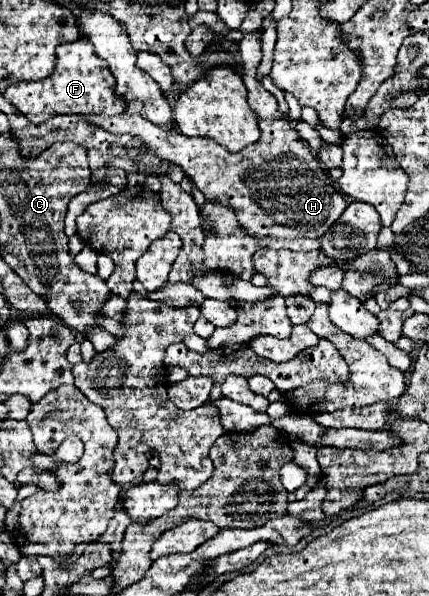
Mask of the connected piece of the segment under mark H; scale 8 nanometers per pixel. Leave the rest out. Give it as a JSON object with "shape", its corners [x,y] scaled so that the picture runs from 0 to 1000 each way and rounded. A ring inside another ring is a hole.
{"shape":[[[576,55],[562,69],[557,69],[557,89],[562,89],[562,102],[566,102],[566,136],[576,143],[576,173],[580,180],[599,190],[604,200],[604,220],[608,230],[599,240],[590,240],[585,247],[571,247],[557,257],[538,257],[524,247],[510,247],[510,240],[501,240],[497,233],[445,233],[431,227],[417,227],[413,220],[385,220],[338,200],[329,200],[324,193],[268,193],[268,196],[240,196],[240,193],[198,193],[203,203],[212,206],[231,206],[231,213],[245,213],[259,223],[301,223],[301,227],[319,227],[338,237],[338,243],[347,247],[352,257],[394,267],[399,273],[417,277],[436,297],[445,297],[445,304],[464,314],[464,320],[506,341],[520,341],[524,347],[538,347],[538,354],[548,354],[557,378],[594,401],[608,398],[646,398],[646,401],[702,401],[702,398],[748,398],[786,367],[790,361],[804,354],[809,337],[800,327],[790,327],[781,320],[781,314],[772,310],[767,297],[758,294],[758,287],[748,284],[744,270],[730,263],[725,250],[716,247],[716,240],[706,240],[692,227],[692,220],[683,220],[683,210],[669,196],[669,190],[660,190],[650,183],[646,166],[613,149],[613,143],[599,136],[594,122],[599,122],[599,109],[608,106],[608,65],[594,62],[599,55]]]}

